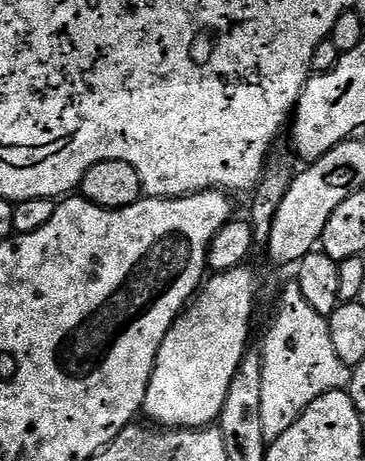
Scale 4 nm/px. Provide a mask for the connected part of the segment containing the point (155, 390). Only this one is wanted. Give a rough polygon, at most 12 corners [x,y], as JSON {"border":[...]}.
{"border":[[250,266],[205,281],[156,354],[144,405],[213,425],[251,347]]}

